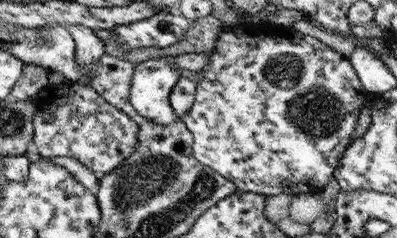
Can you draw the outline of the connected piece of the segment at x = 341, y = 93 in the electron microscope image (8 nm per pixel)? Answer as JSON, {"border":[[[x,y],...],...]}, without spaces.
{"border":[[[270,22],[238,24],[228,30],[220,30],[215,48],[209,54],[209,63],[195,74],[197,78],[196,99],[187,112],[183,122],[193,132],[193,153],[197,160],[210,168],[217,170],[222,176],[229,178],[237,185],[238,190],[256,192],[272,196],[277,194],[319,193],[333,178],[334,172],[340,166],[346,146],[350,144],[352,132],[358,124],[360,108],[364,104],[365,85],[361,83],[356,69],[351,61],[340,50],[333,49],[325,42],[307,34],[302,34],[291,27],[274,26]]]}

